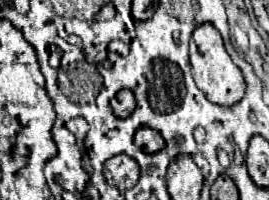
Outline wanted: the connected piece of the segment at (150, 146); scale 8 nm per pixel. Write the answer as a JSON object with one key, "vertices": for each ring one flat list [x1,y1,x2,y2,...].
{"vertices":[[141,128,137,134,135,134,135,144,143,150,143,152,159,152,161,148,165,148,165,140,161,138,161,134,157,130,151,130,151,128]]}

